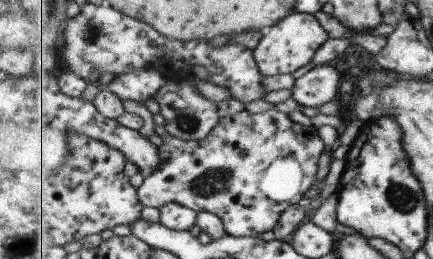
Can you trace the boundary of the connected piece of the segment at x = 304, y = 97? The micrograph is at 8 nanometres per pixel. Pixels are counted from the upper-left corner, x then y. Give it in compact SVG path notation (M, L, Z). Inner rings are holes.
M333 62L321 64L297 80L293 98L306 107L322 107L339 99L342 73Z

